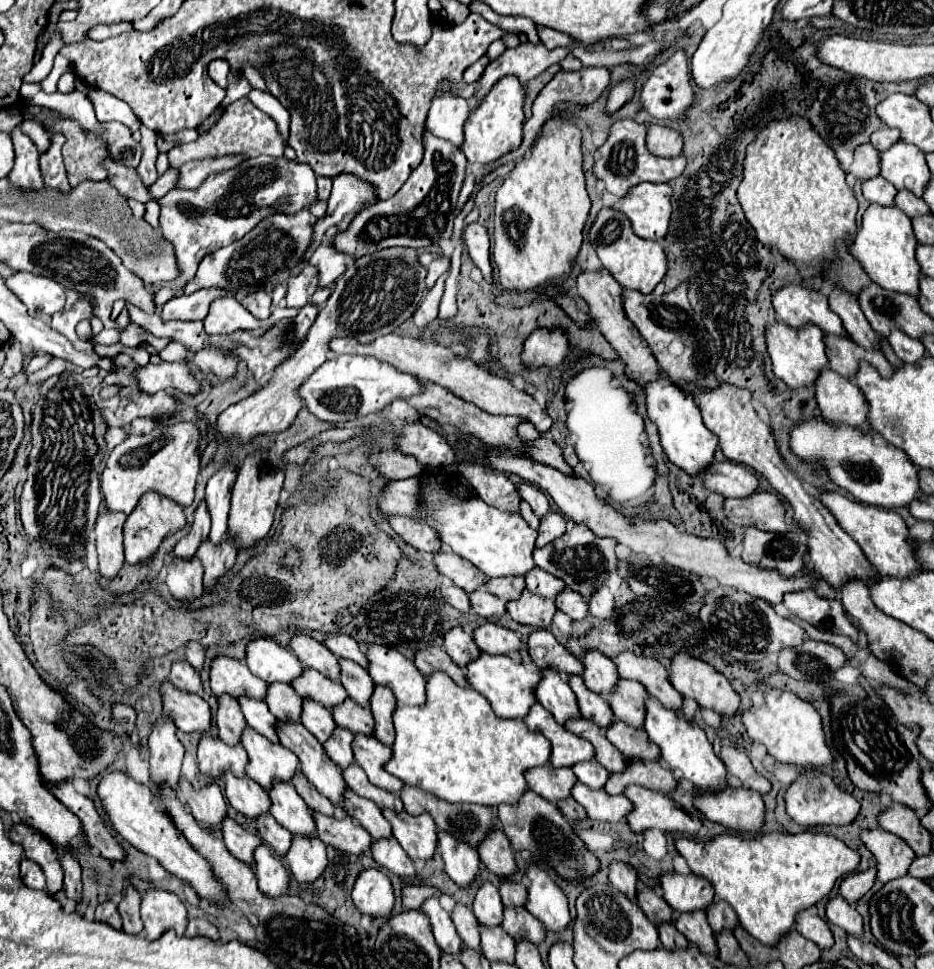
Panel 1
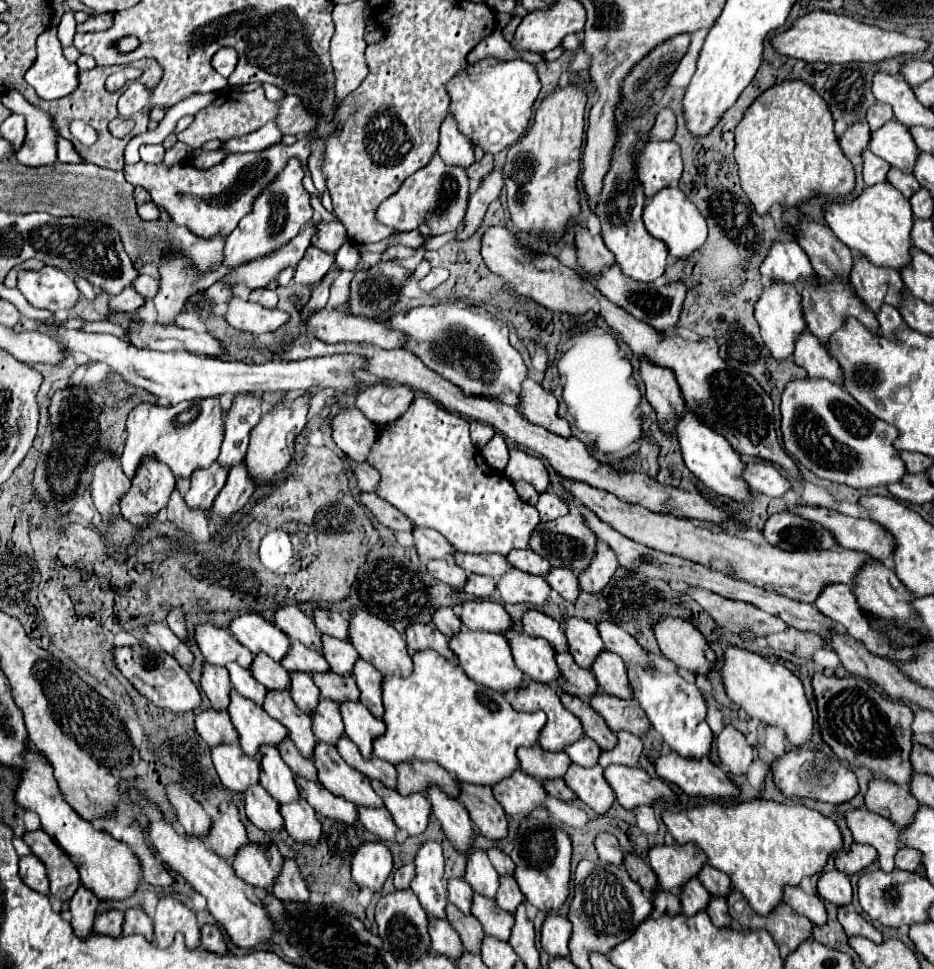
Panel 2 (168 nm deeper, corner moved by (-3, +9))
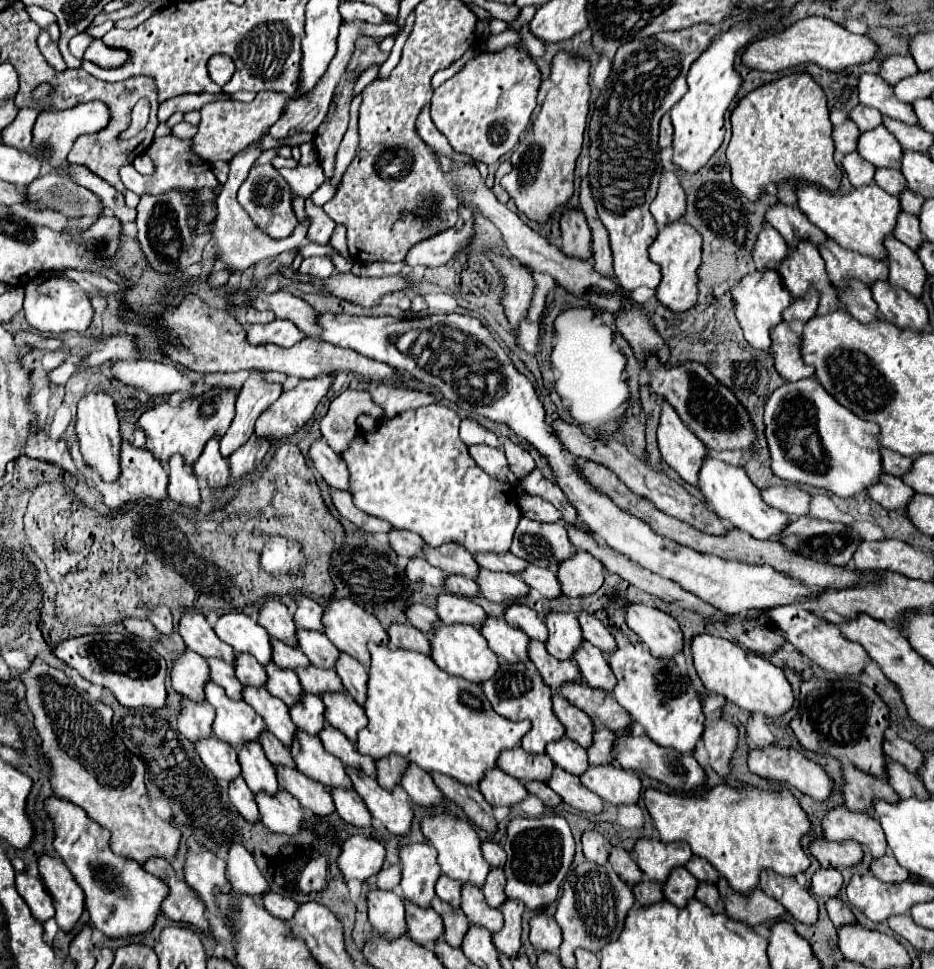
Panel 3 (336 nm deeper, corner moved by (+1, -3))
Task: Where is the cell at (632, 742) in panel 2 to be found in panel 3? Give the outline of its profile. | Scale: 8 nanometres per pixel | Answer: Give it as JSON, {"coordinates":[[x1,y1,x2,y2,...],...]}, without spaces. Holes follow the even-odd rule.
{"coordinates":[[609,729,595,731,593,745,587,749,587,753,589,753,589,765,607,765,607,763,617,765,617,763,613,761,613,757,611,757,611,753,613,753,613,749,615,749,615,739,617,739,617,735,615,735,615,733,609,733]]}

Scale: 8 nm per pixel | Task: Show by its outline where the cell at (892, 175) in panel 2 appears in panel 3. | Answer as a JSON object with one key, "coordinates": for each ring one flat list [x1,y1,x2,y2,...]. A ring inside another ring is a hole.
{"coordinates":[[877,169,875,183,895,197,899,197,907,187,907,181,905,177,901,177,901,171,895,171,895,169]]}

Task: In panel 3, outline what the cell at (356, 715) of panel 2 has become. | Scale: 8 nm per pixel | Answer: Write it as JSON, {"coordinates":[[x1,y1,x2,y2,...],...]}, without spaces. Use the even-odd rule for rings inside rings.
{"coordinates":[[325,693,325,719,337,731,341,731,353,745,357,743,357,733,367,725,365,711,353,701,349,693]]}

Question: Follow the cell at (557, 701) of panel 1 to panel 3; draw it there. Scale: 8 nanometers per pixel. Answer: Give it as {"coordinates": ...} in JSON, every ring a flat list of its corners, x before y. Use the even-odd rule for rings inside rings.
{"coordinates":[[487,617,485,625,481,627,483,637,489,643,489,649,509,661,509,663,529,663,529,637,507,625,505,619,493,619]]}

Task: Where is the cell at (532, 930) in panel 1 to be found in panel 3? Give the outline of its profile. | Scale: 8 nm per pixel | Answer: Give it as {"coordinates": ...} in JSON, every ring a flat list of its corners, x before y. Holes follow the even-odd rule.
{"coordinates":[[491,869,491,873,487,875,487,883,483,887,483,895,489,907,499,909,507,897,505,897,505,875,501,869]]}

